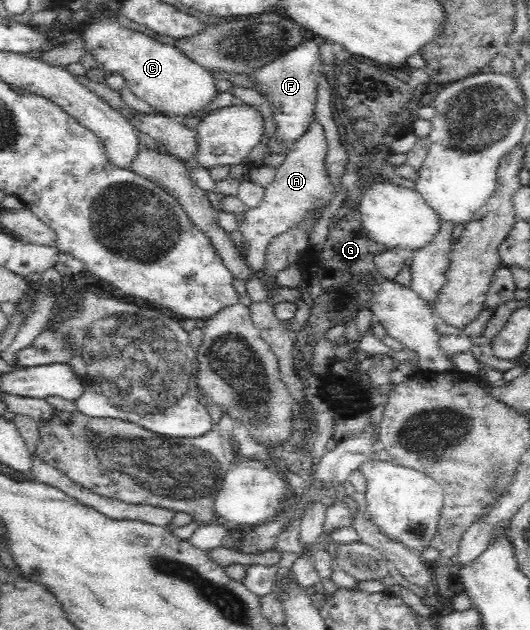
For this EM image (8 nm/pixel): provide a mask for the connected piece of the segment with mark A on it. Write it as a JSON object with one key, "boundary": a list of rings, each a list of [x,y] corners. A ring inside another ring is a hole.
{"boundary":[[[317,120],[313,121],[309,131],[295,142],[295,149],[289,151],[285,162],[276,169],[276,175],[272,183],[265,188],[261,203],[253,209],[247,209],[244,213],[245,222],[239,225],[238,231],[244,240],[246,263],[255,271],[261,272],[263,269],[266,251],[271,240],[304,221],[313,207],[327,206],[337,195],[333,192],[333,186],[327,178],[324,161],[327,154],[325,142],[323,127]]]}

